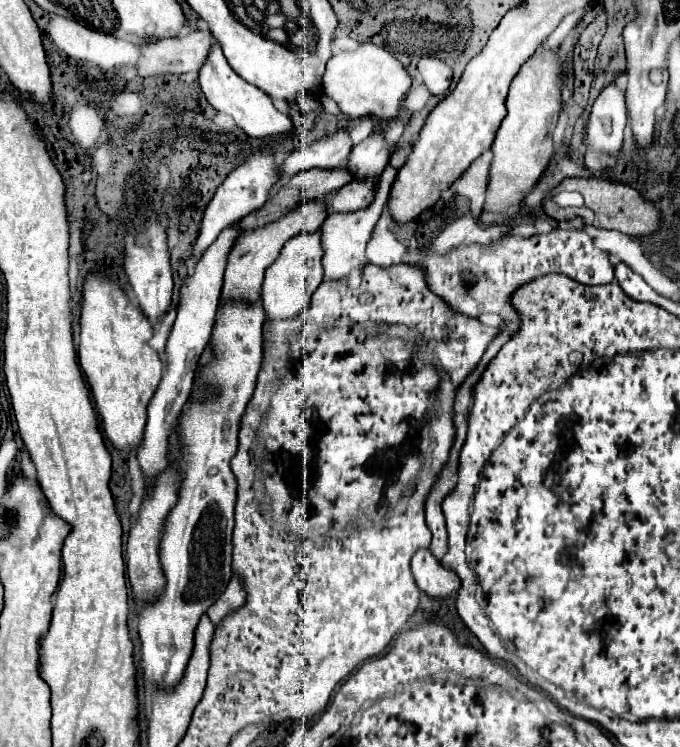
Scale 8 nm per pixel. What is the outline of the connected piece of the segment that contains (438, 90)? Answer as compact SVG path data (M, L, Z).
M422 58L418 62L424 84L432 94L446 94L452 82L452 68L438 58Z

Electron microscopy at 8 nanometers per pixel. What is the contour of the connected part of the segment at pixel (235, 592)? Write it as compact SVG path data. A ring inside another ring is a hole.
M232 576L228 588L224 590L224 594L214 602L214 606L208 608L208 616L212 620L214 626L220 626L220 620L224 620L224 616L240 610L246 604L246 588L244 588L244 580L240 580L240 576Z

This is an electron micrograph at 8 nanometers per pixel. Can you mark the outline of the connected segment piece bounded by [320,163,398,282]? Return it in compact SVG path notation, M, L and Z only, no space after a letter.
M389 163L386 165L379 182L375 189L374 200L368 208L356 210L356 212L346 212L346 214L330 214L324 224L320 226L322 234L322 264L324 264L324 280L350 280L352 276L360 276L362 268L368 264L366 258L366 244L372 238L372 232L378 224L378 218L382 214L382 208L387 203L390 190L398 170L393 168Z

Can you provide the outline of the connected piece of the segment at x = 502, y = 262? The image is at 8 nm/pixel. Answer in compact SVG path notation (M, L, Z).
M554 228L548 234L540 234L540 236L532 236L532 238L514 238L508 236L506 242L498 242L498 244L472 244L472 246L462 246L456 250L450 250L444 256L436 256L436 254L426 254L422 252L422 248L414 250L414 252L406 252L404 254L404 264L414 264L420 266L426 274L426 284L428 288L444 298L444 302L448 304L448 308L452 308L456 314L464 314L468 318L480 318L480 314L498 314L502 318L502 326L500 332L496 336L496 340L492 340L492 344L488 346L488 350L484 352L480 364L466 376L466 380L460 384L456 398L454 398L454 444L450 448L450 456L448 462L444 466L444 472L438 476L438 482L432 486L428 498L426 498L426 524L432 532L432 542L430 542L430 550L432 554L442 560L442 556L446 554L446 520L442 514L442 500L444 496L454 488L452 484L456 484L456 470L458 470L458 454L460 448L464 444L466 438L466 416L470 410L470 398L472 398L472 386L480 380L484 368L490 364L490 360L498 354L498 350L510 340L510 336L516 332L520 318L516 316L514 308L508 304L512 292L542 276L542 274L550 274L550 272L560 272L566 274L574 280L578 280L580 284L586 286L596 286L596 284L608 284L614 280L614 264L610 262L608 252L600 250L594 246L592 236L588 236L582 230L562 230L562 228Z

